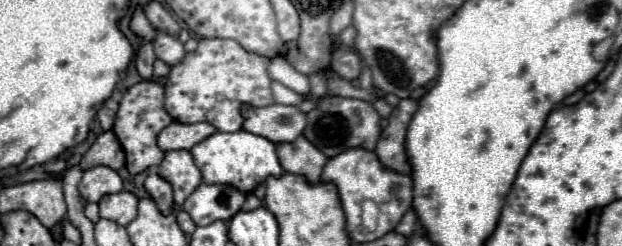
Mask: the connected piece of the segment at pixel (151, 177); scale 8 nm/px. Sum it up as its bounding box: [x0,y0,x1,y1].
[144,172,174,214]

